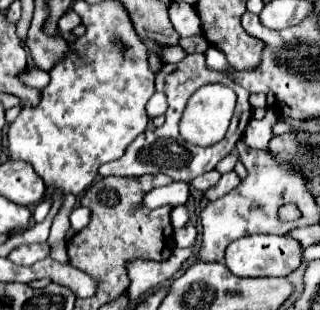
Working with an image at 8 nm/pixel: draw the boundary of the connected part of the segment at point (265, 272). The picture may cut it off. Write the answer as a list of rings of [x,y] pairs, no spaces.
[[[245,236],[225,250],[225,266],[239,278],[289,276],[301,264],[301,246],[291,236]]]

